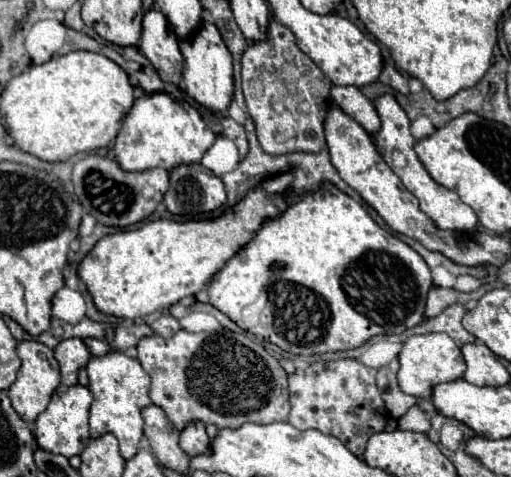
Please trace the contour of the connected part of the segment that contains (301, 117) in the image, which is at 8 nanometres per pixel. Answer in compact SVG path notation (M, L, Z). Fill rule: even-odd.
M270 22L266 28L266 40L248 42L244 54L242 54L242 90L248 104L248 112L256 124L260 146L268 154L286 154L286 152L320 152L326 148L324 138L324 120L330 108L330 80L326 80L324 72L310 60L308 54L304 54L296 46L294 34L278 24Z

